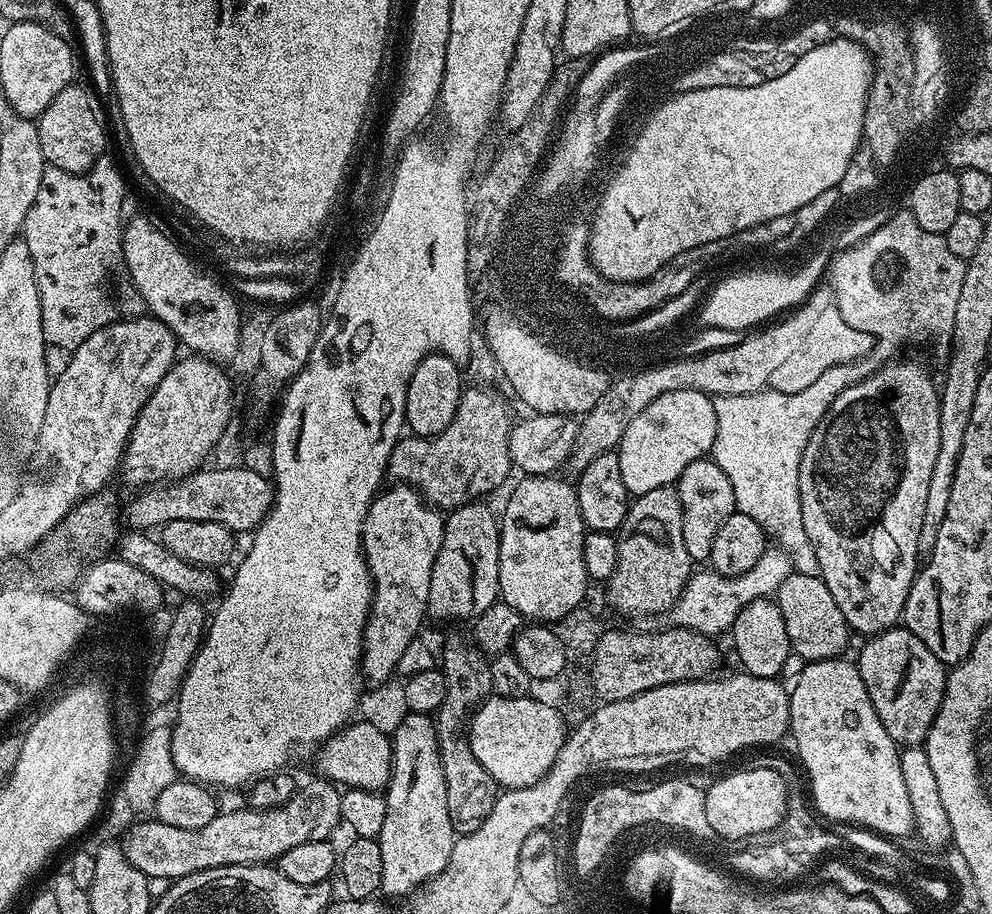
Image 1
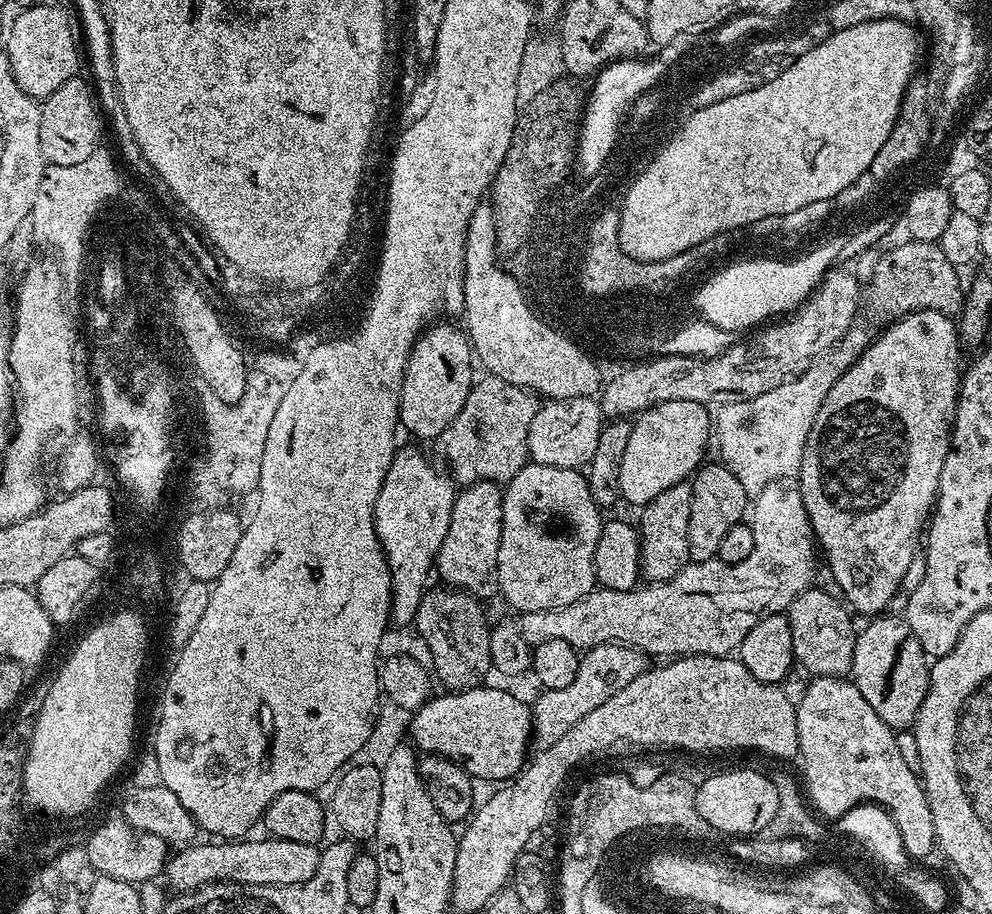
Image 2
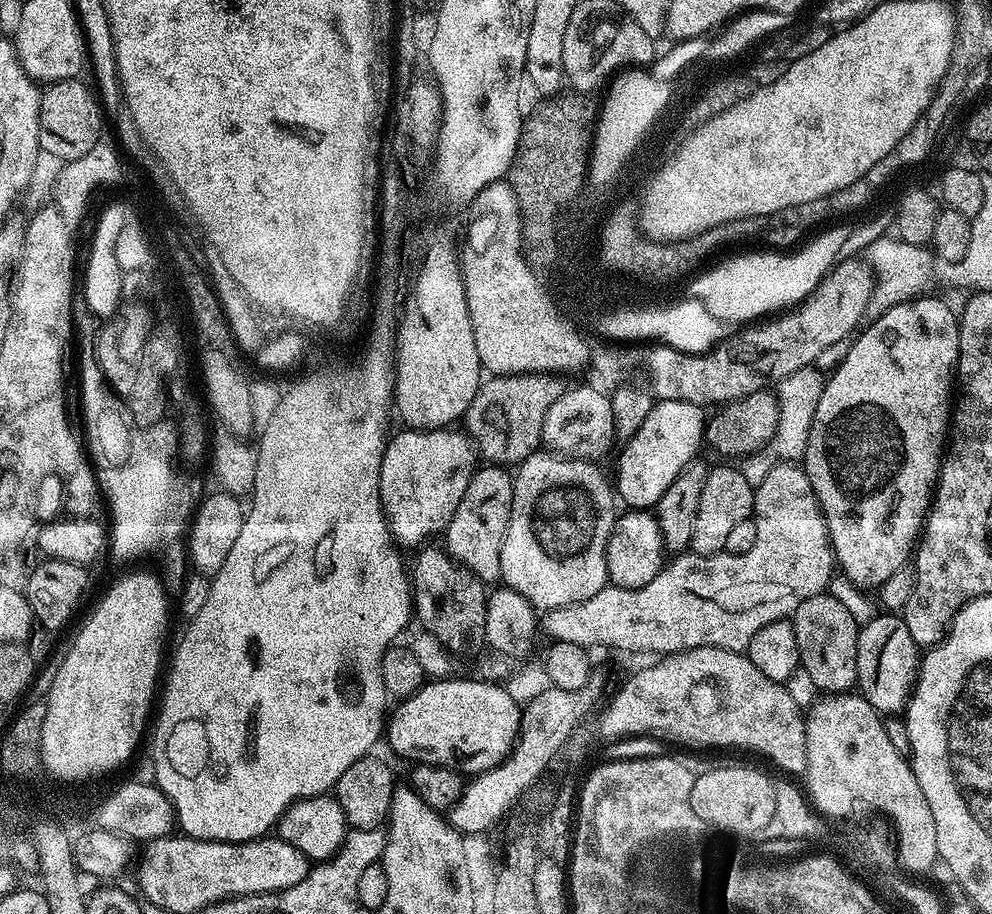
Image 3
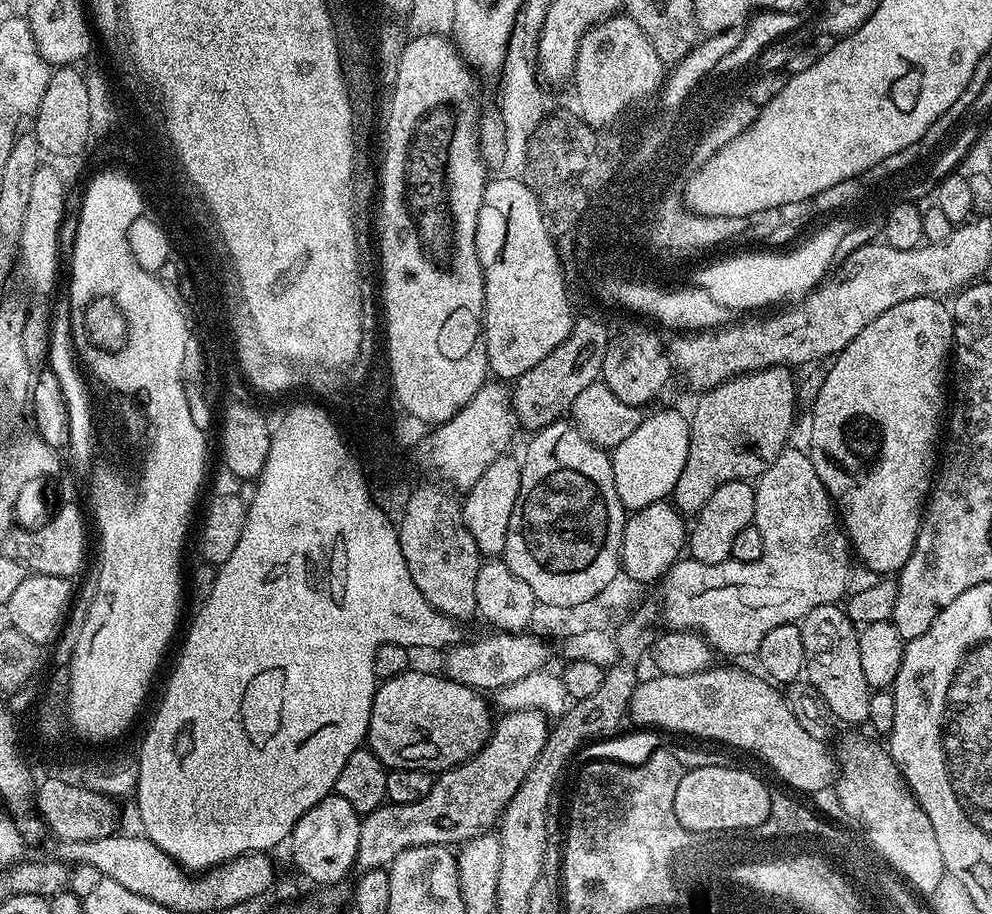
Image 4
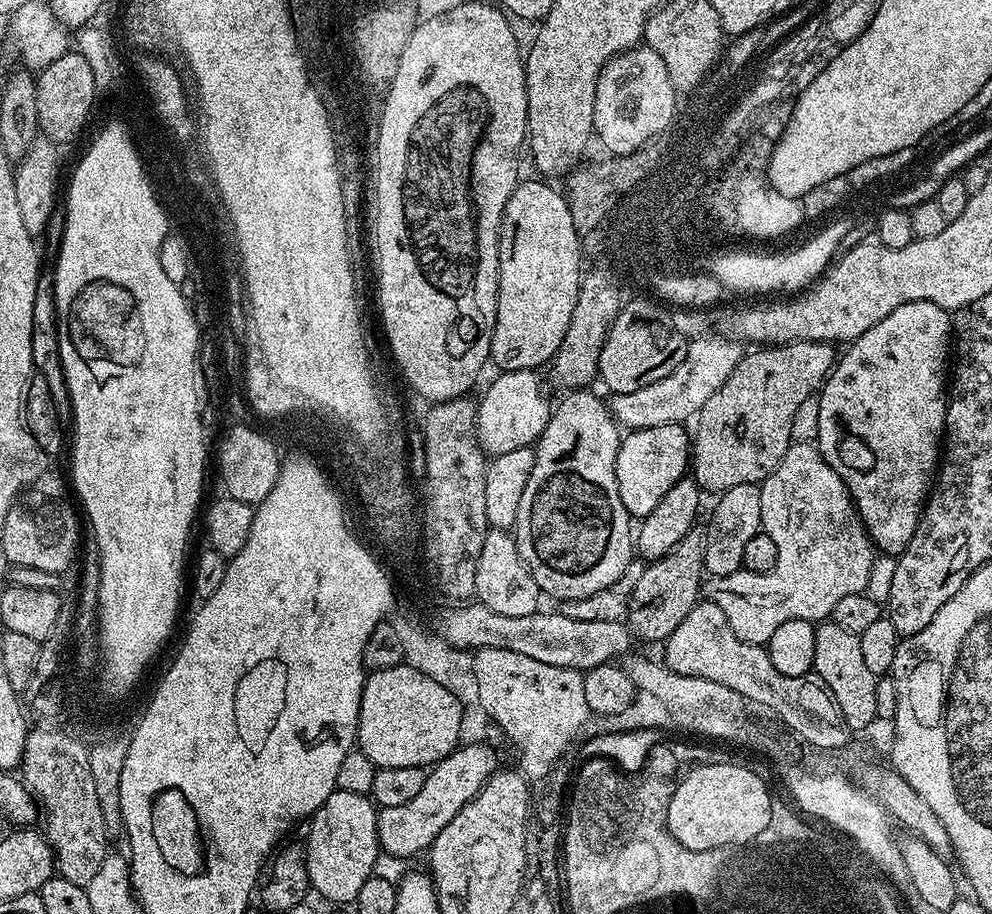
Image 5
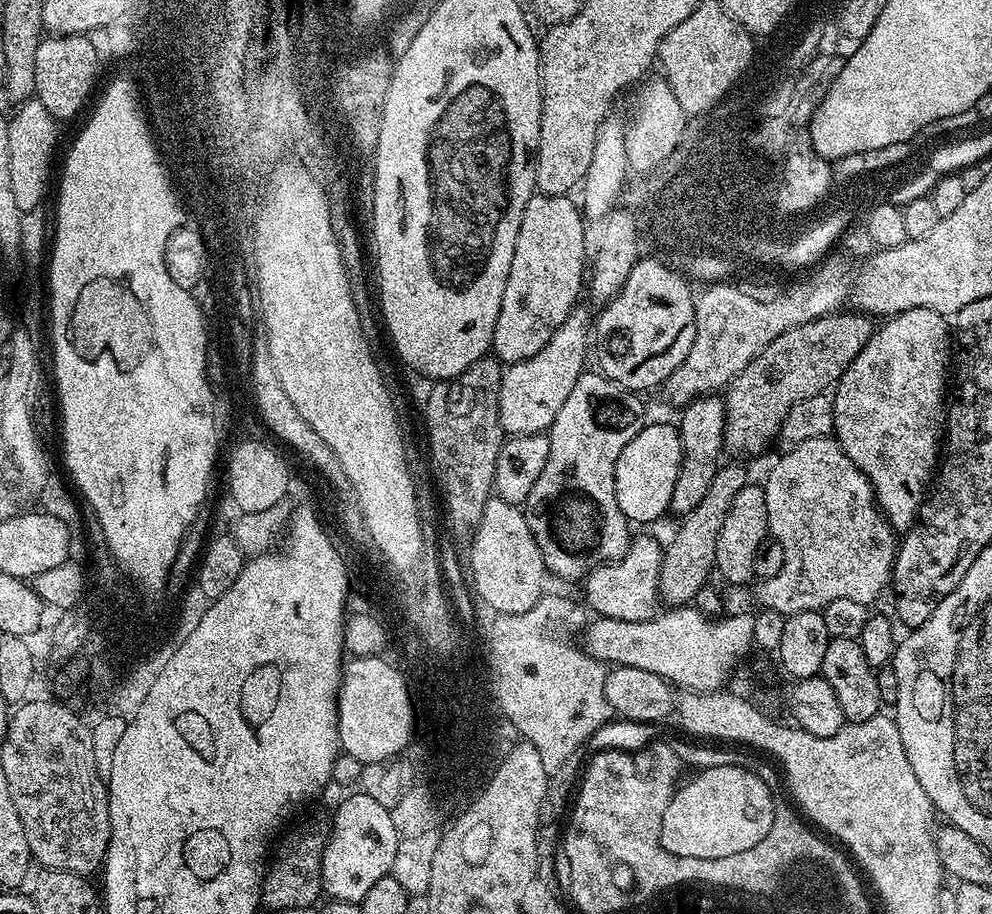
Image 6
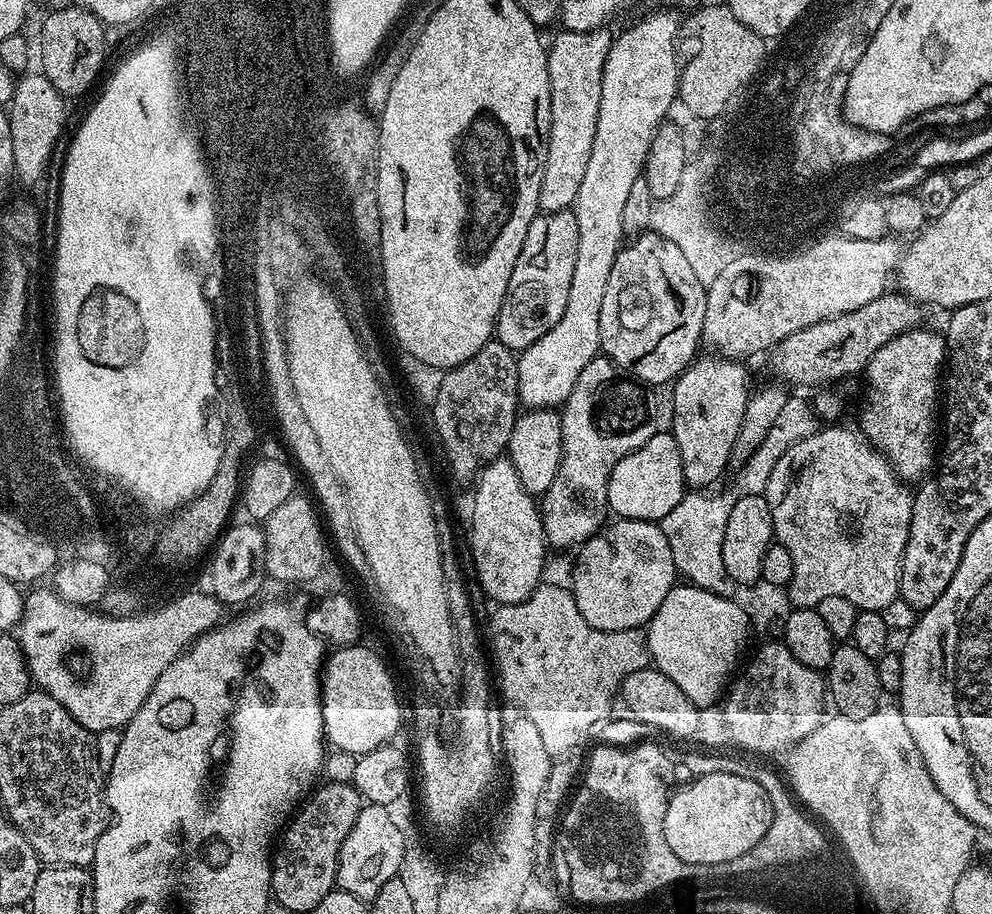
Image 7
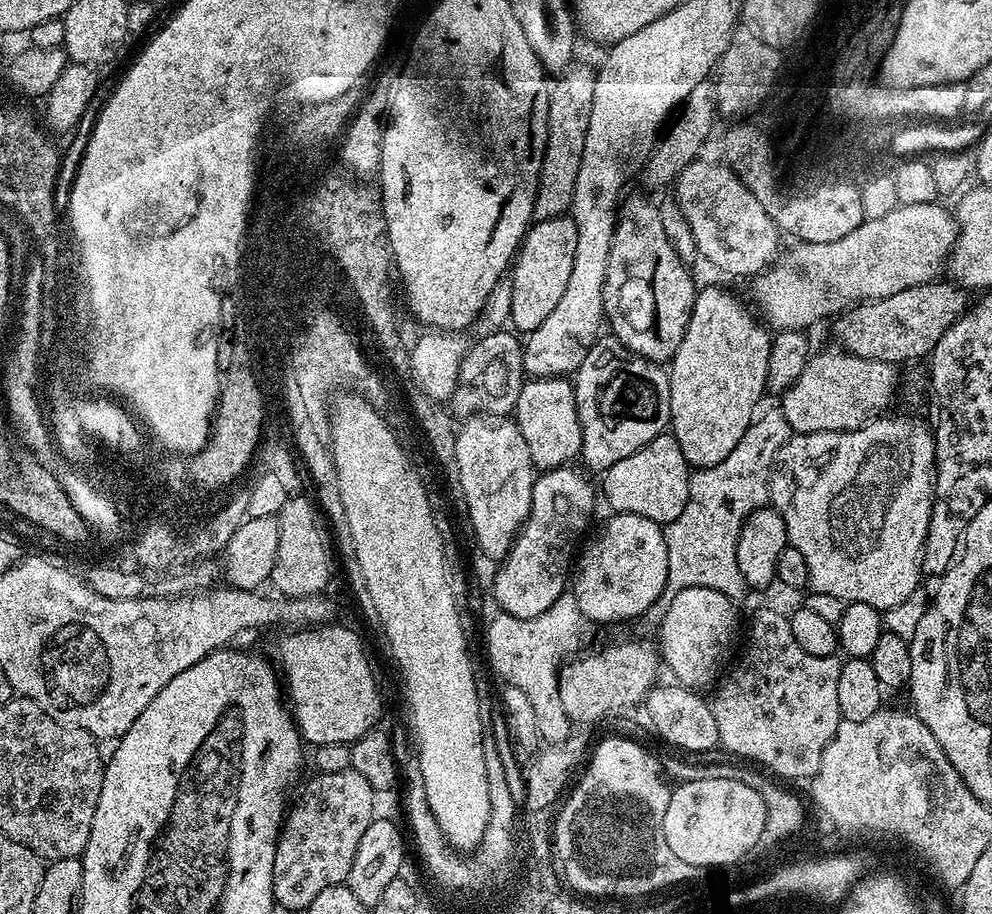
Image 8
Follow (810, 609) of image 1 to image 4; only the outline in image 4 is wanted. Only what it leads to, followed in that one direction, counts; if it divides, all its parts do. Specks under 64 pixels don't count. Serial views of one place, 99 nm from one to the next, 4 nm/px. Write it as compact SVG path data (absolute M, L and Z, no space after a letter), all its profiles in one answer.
M839 603L814 606L799 621L802 630L804 671L807 683L825 700L829 713L844 724L864 724L870 714L870 698L874 689L866 682L862 658L858 654L860 633L847 611Z

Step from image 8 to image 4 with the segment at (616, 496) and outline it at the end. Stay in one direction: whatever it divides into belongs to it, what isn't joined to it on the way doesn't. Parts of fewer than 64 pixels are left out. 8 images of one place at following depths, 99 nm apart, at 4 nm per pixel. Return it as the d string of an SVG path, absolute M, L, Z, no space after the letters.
M656 412L653 416L645 415L638 430L634 430L626 442L611 449L614 486L625 509L645 508L671 497L678 482L678 474L682 474L682 466L686 466L691 429L692 425L685 413L683 416L680 412Z

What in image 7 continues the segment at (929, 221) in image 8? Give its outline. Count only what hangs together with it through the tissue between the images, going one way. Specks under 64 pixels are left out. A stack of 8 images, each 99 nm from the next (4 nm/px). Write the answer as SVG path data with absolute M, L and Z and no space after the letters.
M843 234L835 235L816 240L801 252L788 250L778 258L753 254L719 269L706 288L703 343L725 358L767 353L790 334L814 326L814 322L858 310L858 306L885 295L902 248L892 238L851 240Z

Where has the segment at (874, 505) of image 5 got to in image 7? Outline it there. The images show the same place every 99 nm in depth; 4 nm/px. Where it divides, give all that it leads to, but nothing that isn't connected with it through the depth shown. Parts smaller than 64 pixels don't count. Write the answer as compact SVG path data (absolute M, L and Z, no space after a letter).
M917 326L886 342L886 346L870 358L862 373L868 389L864 392L864 405L860 408L859 431L872 443L873 448L884 454L896 475L905 482L923 481L926 474L933 471L934 453L938 448L938 381L946 364L946 340L941 333L939 336L924 327Z

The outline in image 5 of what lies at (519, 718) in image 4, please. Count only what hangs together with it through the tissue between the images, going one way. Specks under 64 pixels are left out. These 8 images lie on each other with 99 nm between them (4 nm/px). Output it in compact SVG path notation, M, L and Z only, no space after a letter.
M488 744L466 745L457 747L444 760L440 760L428 772L426 782L422 782L422 790L405 802L402 806L380 808L378 822L378 838L380 847L392 856L416 856L420 851L431 849L434 838L442 834L442 826L462 810L484 789L485 782L498 770L496 752Z

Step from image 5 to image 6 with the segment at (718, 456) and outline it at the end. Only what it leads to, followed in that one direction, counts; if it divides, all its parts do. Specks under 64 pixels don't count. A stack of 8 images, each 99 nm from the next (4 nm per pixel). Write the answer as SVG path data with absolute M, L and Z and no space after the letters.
M855 310L837 311L835 314L829 314L811 320L805 324L794 326L774 342L770 342L763 348L758 355L747 364L739 374L728 384L723 393L724 402L724 447L723 451L728 452L729 457L744 458L740 456L756 456L771 440L777 439L780 423L786 418L786 414L796 404L802 402L802 398L819 396L827 393L840 379L840 375L850 366L854 358L866 346L866 342L871 338L874 331L873 317Z

